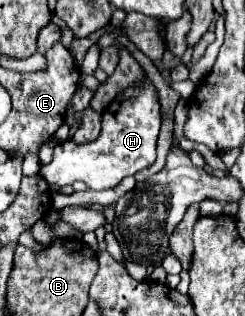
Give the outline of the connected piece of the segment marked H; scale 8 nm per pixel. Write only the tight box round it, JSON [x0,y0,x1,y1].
[40,80,162,190]

